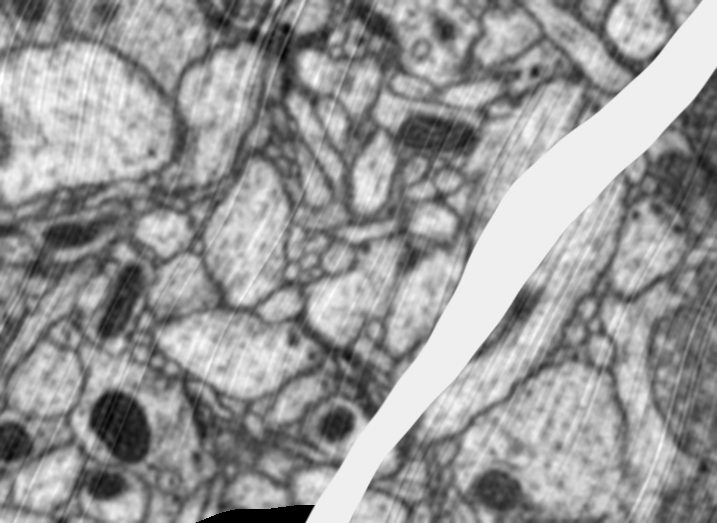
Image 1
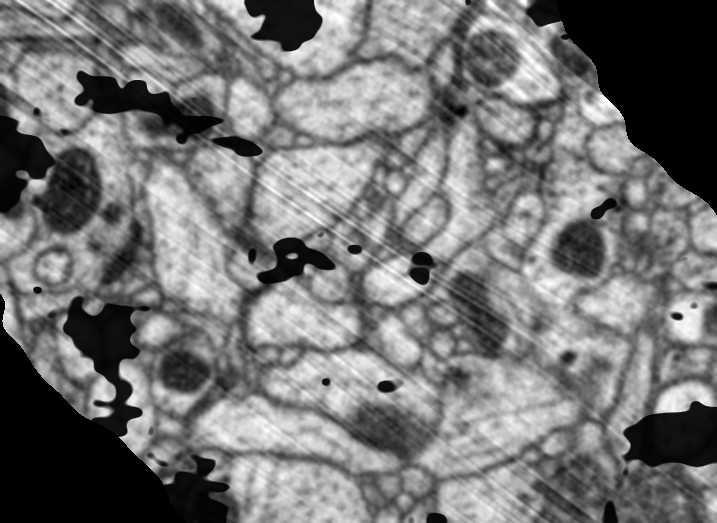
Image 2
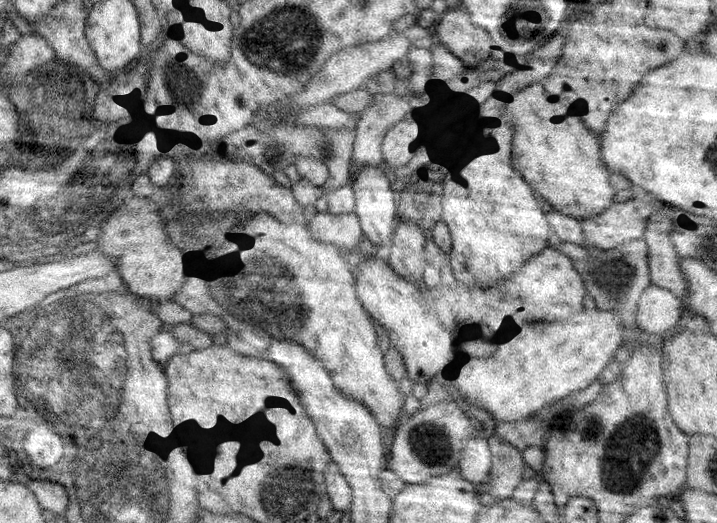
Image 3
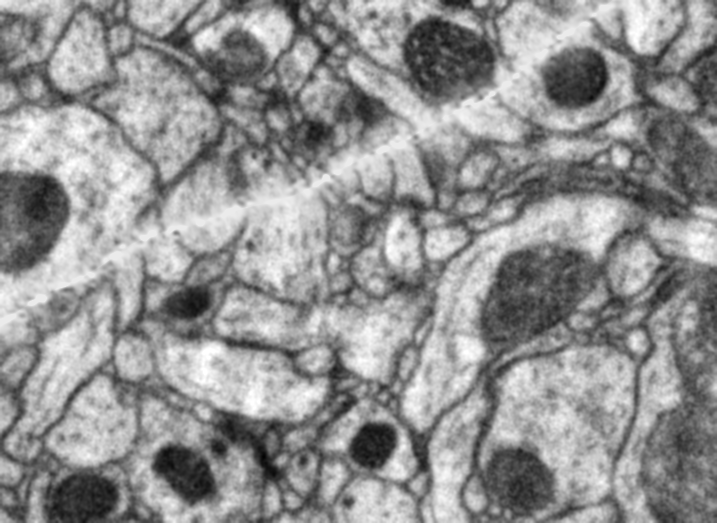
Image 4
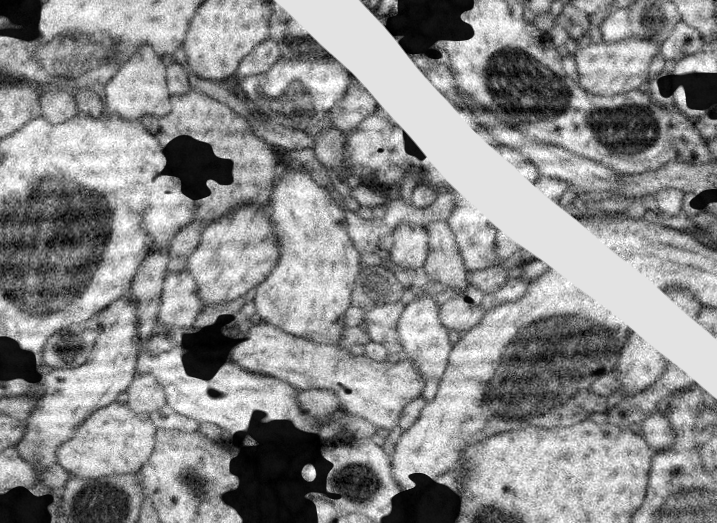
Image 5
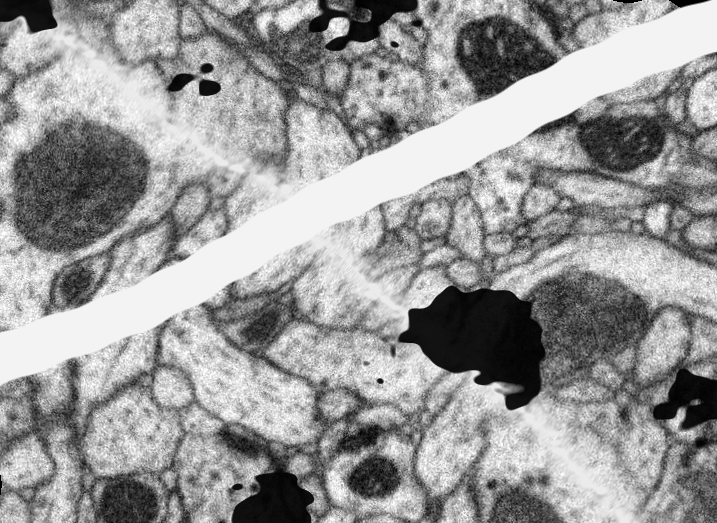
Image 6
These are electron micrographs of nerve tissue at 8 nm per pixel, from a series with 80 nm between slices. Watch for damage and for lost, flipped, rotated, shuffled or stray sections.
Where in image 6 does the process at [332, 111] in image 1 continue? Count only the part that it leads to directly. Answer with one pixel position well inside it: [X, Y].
[434, 221]

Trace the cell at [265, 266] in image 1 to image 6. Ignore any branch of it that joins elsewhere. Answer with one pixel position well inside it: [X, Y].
[342, 230]

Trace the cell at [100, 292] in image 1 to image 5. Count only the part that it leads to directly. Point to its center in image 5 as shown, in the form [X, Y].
[147, 396]

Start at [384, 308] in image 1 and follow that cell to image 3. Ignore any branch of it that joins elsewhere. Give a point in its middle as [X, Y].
[422, 327]

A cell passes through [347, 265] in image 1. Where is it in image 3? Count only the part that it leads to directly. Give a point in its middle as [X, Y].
[407, 255]

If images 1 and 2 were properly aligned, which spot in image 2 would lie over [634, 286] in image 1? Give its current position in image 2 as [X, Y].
[459, 513]

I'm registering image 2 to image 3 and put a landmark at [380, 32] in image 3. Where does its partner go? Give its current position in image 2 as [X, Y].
[546, 179]

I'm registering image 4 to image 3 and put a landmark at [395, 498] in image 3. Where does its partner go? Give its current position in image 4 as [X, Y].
[422, 498]

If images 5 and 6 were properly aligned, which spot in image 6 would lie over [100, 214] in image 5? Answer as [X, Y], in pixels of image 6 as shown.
[134, 166]

